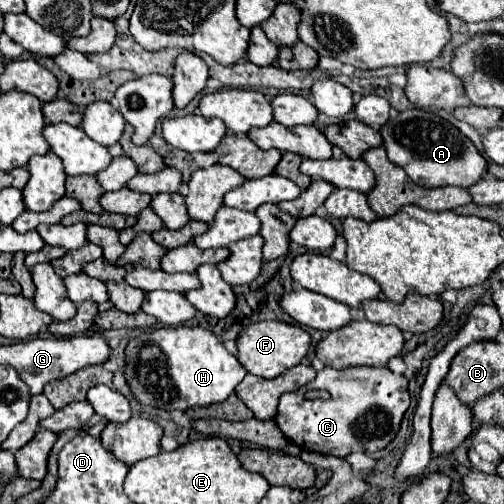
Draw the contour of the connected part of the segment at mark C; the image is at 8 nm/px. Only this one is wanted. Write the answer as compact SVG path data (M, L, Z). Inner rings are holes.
M324 367L322 371L318 371L314 381L304 385L304 389L284 393L284 397L280 397L278 415L274 421L282 429L282 433L300 449L304 449L304 445L306 445L306 451L334 455L334 457L348 457L354 451L374 453L374 451L384 449L396 437L402 417L408 407L410 407L408 381L402 375L394 375L388 367L360 367L360 369L342 369L342 371ZM310 389L326 389L330 393L330 399L328 401L322 401L322 399L310 401L304 397L304 393Z

